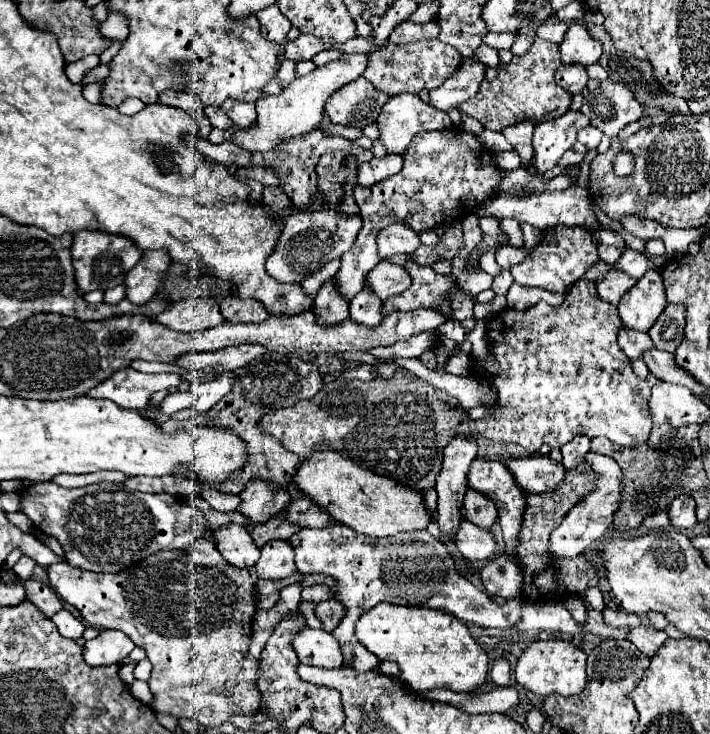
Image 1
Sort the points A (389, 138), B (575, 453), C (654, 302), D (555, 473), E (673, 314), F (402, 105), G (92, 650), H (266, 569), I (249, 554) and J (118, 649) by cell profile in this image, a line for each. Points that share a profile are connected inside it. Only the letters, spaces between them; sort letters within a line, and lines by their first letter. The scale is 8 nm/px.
A F
B
C
D
E
G J
H
I

